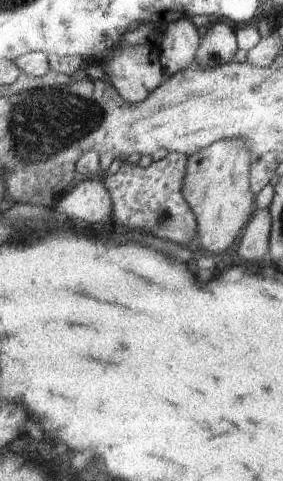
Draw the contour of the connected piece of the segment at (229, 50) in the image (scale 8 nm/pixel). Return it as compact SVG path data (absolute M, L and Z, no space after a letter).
M217 20L208 25L206 36L200 39L200 46L196 50L194 65L200 68L216 68L234 61L239 49L235 28L232 25Z

